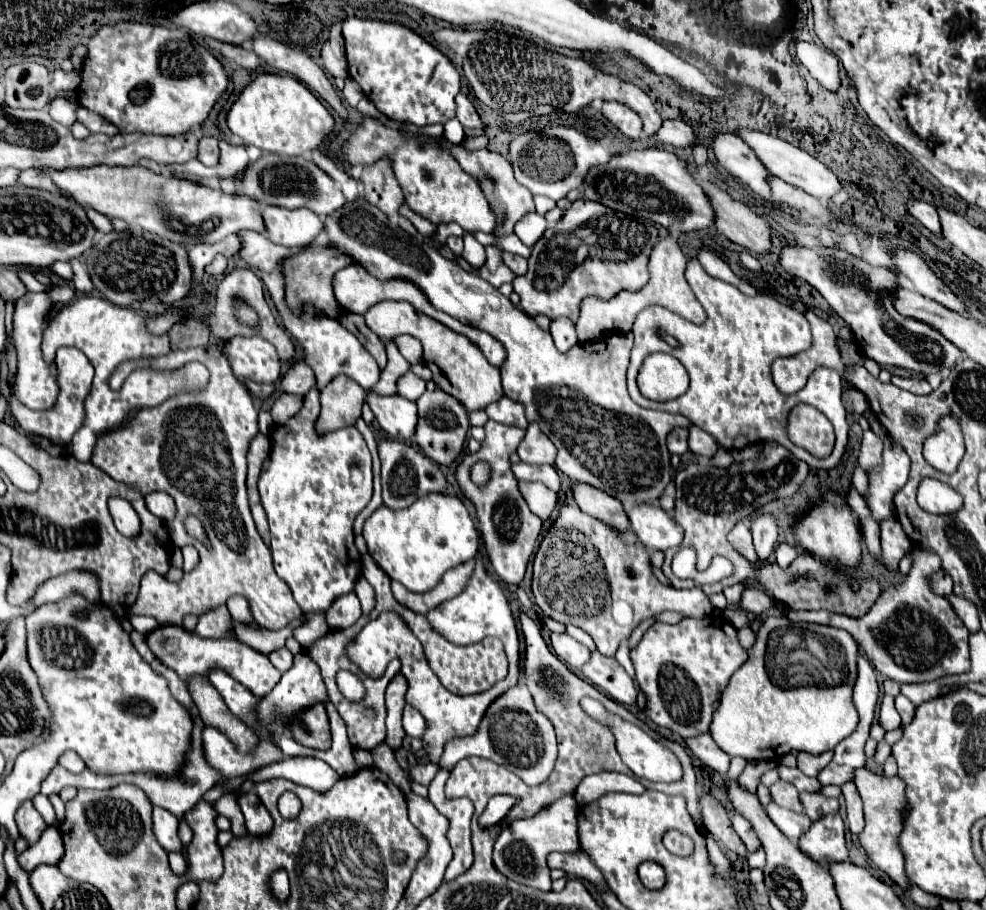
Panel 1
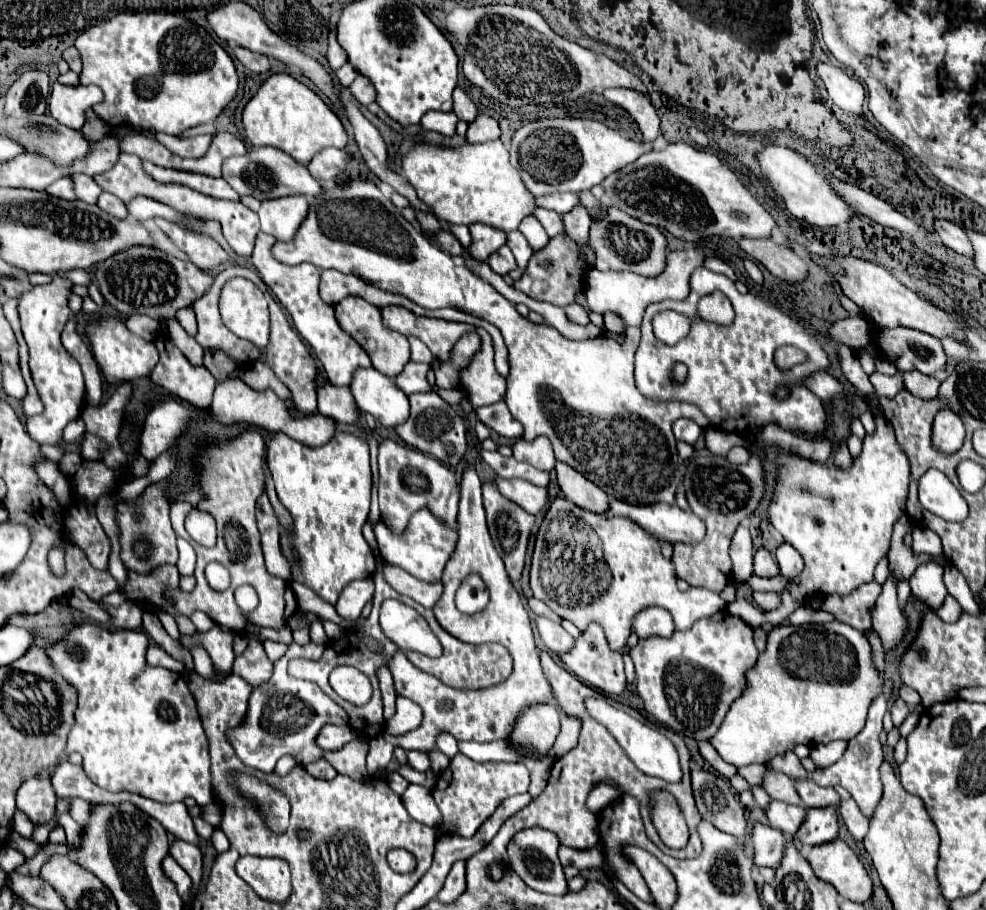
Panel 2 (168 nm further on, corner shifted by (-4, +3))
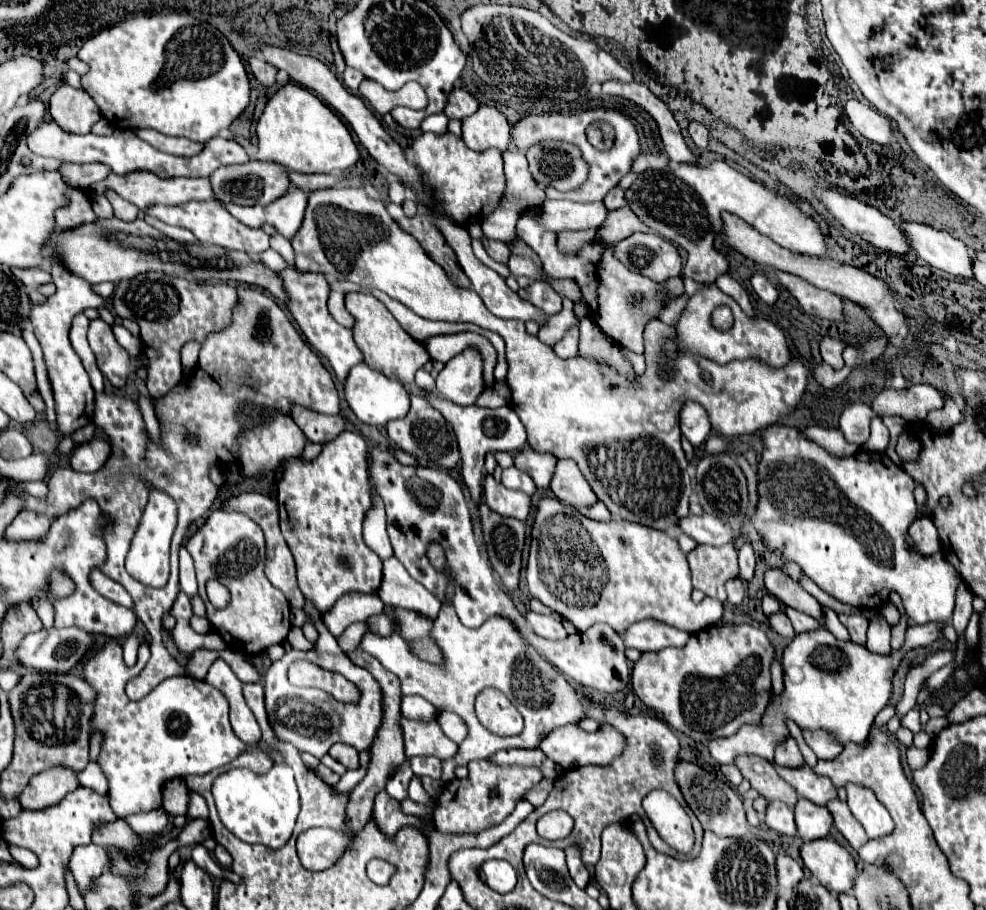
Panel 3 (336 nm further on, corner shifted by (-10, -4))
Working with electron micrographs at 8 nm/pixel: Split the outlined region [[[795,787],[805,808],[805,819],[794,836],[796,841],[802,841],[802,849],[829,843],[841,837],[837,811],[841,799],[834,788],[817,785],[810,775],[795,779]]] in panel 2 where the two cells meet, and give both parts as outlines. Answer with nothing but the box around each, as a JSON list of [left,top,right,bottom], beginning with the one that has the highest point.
[[795,776,840,807],[794,806,841,850]]

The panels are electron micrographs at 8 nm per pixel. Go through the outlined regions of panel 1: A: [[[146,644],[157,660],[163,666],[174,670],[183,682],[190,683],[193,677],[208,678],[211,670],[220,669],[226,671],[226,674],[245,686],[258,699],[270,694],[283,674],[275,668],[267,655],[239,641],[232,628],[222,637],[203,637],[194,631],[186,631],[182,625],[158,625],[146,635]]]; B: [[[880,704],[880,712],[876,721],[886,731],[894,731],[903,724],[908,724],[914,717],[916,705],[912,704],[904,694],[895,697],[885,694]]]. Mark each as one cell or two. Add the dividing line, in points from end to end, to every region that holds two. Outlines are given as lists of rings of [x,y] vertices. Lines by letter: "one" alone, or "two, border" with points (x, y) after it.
A: one
B: two, border (895, 697), (894, 707), (900, 716), (902, 724)

